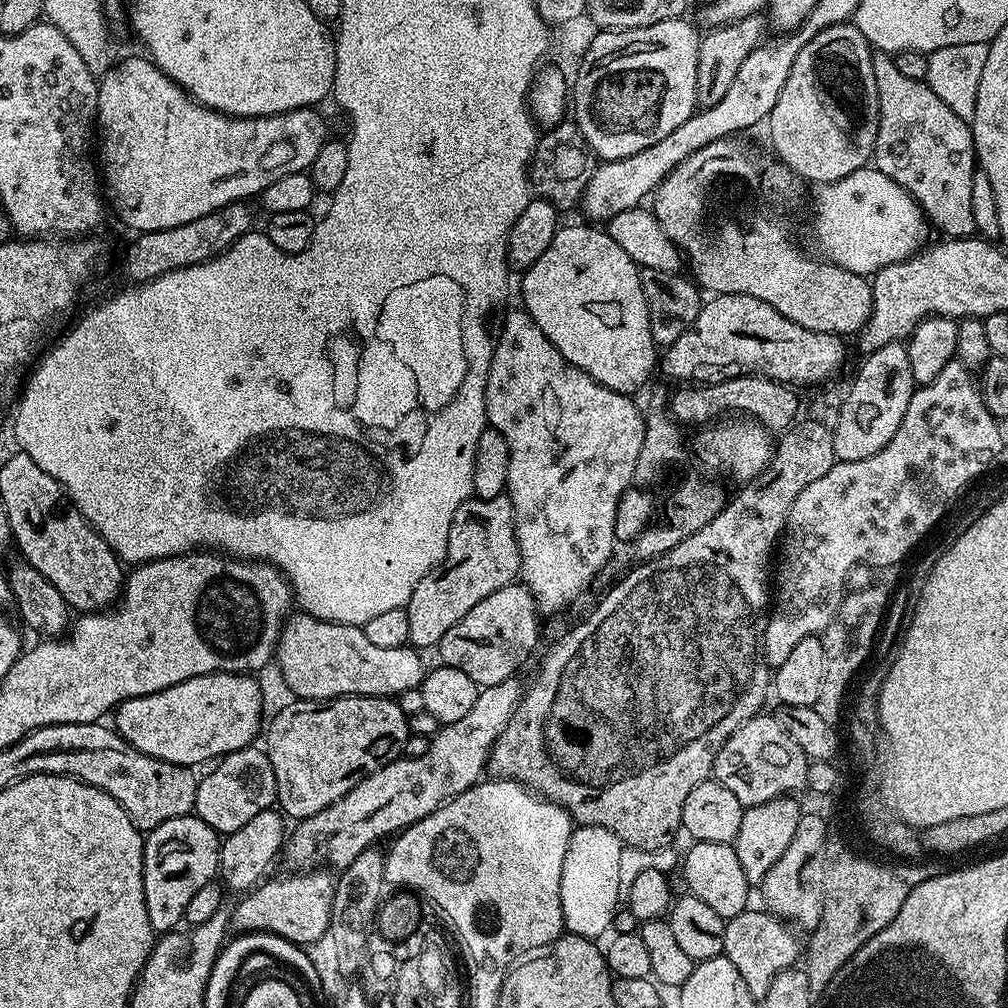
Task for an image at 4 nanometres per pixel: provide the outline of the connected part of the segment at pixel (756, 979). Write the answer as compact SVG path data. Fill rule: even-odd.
M746 910L726 921L722 954L734 962L738 974L742 974L742 982L746 982L746 990L750 990L752 997L760 1002L763 1001L766 990L770 990L770 982L774 982L776 975L793 967L801 959L802 944L801 941L800 944L796 941L795 934L791 932L793 929L780 917L773 916L767 910L752 911Z

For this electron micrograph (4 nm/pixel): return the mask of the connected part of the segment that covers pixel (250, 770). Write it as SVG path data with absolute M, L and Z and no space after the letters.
M249 746L231 752L229 756L221 756L208 770L205 776L199 777L196 785L194 812L217 834L227 834L246 826L246 822L250 822L254 814L262 814L262 810L272 808L276 804L274 766L270 766L267 752L259 747Z

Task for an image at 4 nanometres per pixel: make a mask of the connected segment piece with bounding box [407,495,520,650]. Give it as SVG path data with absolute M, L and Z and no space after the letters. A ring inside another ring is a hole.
M507 495L489 500L477 500L470 498L454 514L454 522L450 526L450 538L446 546L446 554L422 582L410 594L408 603L408 617L410 618L410 638L408 644L417 650L424 648L435 649L440 643L442 634L454 626L454 622L459 622L469 610L474 610L482 598L490 598L494 590L502 590L502 586L513 583L520 574L520 551L516 541L516 527L514 526L514 514L512 513L512 503Z

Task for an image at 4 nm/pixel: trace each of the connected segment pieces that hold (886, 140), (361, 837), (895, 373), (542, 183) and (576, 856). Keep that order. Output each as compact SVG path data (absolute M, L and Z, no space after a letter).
M873 51L874 82L880 91L880 121L876 135L874 167L894 178L902 190L906 190L918 202L928 218L928 223L948 238L968 238L976 232L974 209L970 207L970 186L974 186L974 174L978 171L976 147L972 137L972 125L958 118L927 82L906 78L898 71L895 59L887 52Z
M513 678L481 688L478 702L474 702L470 714L458 722L443 725L431 737L426 754L418 758L404 756L382 766L382 770L362 778L354 790L342 794L338 802L326 806L326 810L318 810L318 814L299 821L287 837L282 849L283 859L288 859L296 870L316 870L321 866L343 870L354 862L354 858L358 858L358 854L362 854L362 850L380 842L376 840L409 828L414 822L438 810L441 804L480 783L494 742L502 730L506 730L520 705L522 684L518 681Z
M900 342L887 344L865 356L868 357L861 362L848 397L840 404L838 426L832 429L837 461L858 462L862 458L870 458L870 454L878 454L878 450L894 438L898 426L902 426L906 406L910 406L914 381L907 347Z
M563 120L539 137L529 169L529 181L539 197L550 200L557 211L566 212L579 205L595 165L595 157L589 153L575 121Z
M579 825L573 829L559 883L564 927L571 935L598 940L611 929L613 914L620 904L618 877L623 847L618 836L605 827Z

